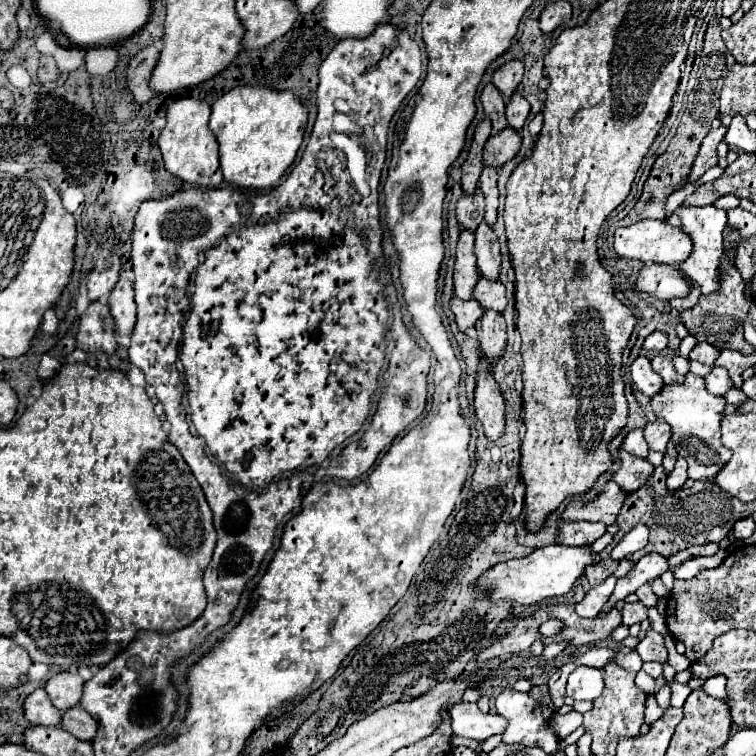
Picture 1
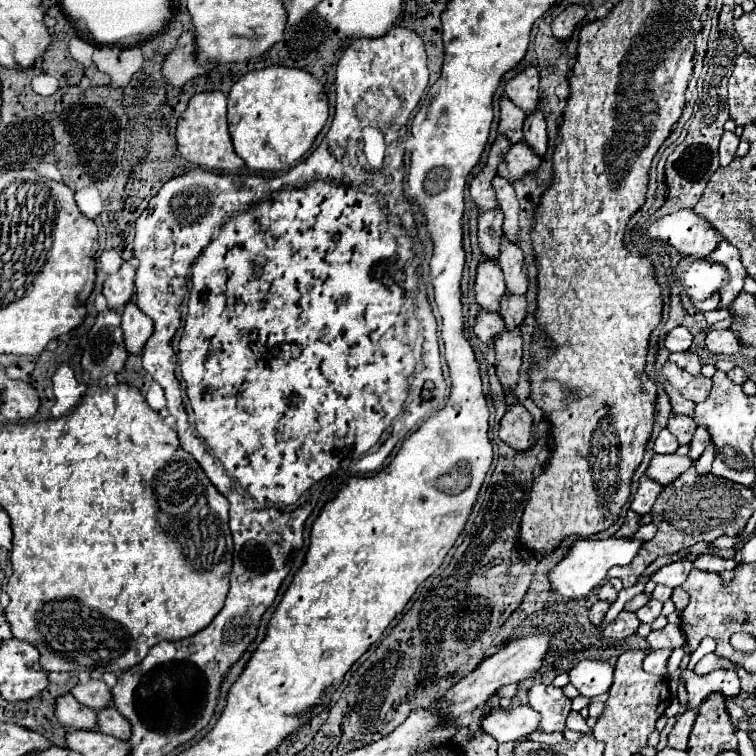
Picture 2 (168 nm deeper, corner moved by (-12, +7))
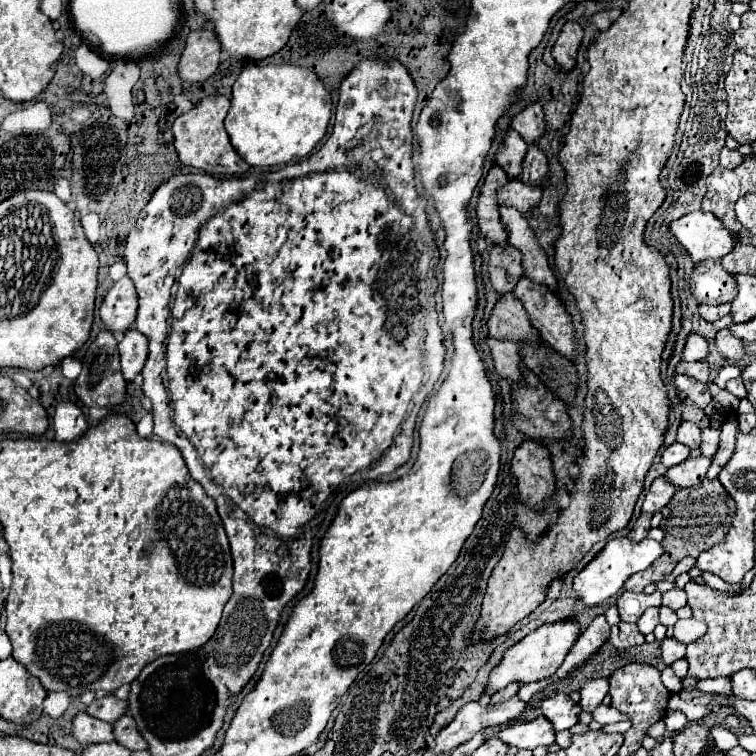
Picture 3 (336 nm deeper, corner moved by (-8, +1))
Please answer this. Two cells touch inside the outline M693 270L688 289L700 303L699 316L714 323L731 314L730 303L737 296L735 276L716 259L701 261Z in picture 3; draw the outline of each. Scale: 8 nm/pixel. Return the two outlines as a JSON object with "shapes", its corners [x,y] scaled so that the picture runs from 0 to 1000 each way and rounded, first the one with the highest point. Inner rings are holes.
{"shapes":[[[[934,343],[919,349],[917,357],[910,382],[926,402],[967,401],[975,392],[974,368],[958,356],[954,344]]],[[[964,399],[952,403],[926,402],[925,414],[929,422],[938,425],[938,427],[944,427],[959,417],[967,415],[967,402]]]]}

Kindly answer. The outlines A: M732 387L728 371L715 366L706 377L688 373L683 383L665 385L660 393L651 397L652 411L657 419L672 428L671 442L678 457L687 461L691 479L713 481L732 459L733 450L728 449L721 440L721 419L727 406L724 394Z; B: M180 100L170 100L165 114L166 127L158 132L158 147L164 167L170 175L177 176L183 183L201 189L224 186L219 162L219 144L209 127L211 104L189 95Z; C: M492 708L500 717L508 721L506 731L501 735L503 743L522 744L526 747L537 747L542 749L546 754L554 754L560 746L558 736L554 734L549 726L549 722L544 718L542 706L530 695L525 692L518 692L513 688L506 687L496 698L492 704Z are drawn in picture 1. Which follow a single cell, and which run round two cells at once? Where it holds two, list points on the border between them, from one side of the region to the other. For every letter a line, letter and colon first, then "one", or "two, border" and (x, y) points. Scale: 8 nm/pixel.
A: two, border (704, 377), (705, 388), (709, 392), (723, 396)
B: one
C: one

